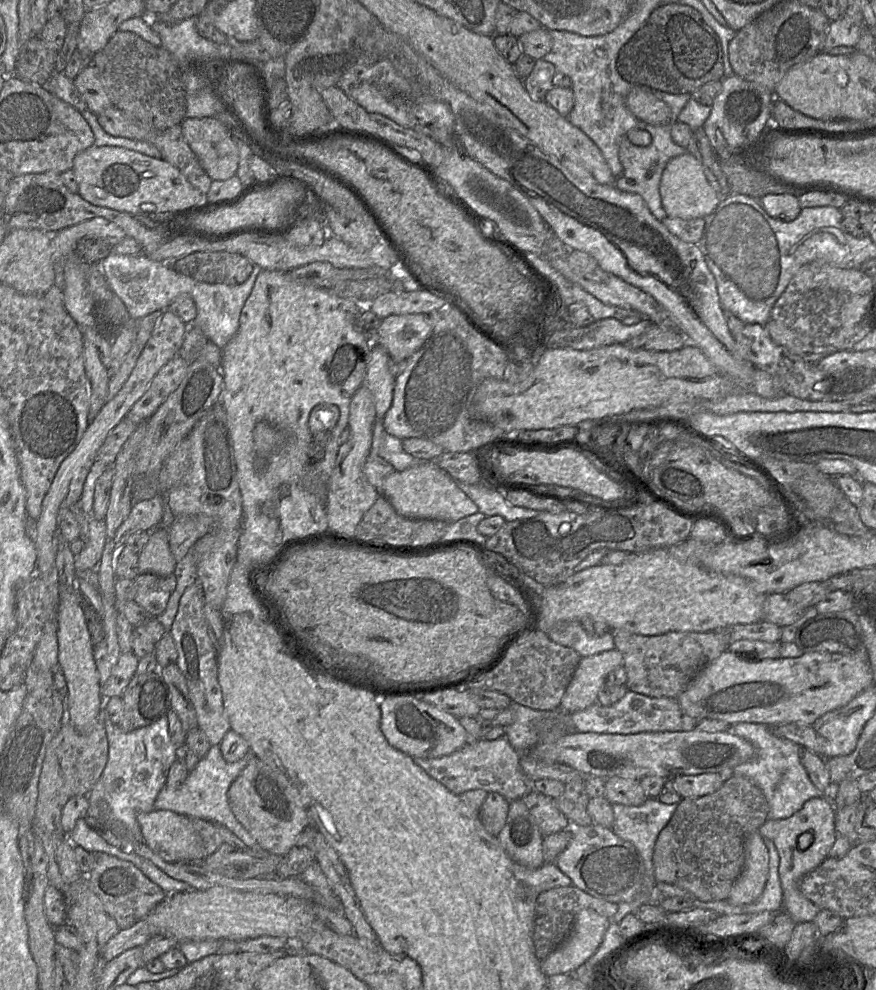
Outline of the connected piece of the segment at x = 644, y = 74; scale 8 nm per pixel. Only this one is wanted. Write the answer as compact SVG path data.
M662 3L620 53L621 77L639 86L669 94L692 94L710 81L724 78L719 37L695 8L680 3Z

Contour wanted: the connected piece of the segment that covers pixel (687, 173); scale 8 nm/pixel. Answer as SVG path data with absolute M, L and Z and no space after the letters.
M689 152L668 161L661 176L659 192L662 206L671 218L704 218L711 214L720 202L719 195L709 183L702 164Z

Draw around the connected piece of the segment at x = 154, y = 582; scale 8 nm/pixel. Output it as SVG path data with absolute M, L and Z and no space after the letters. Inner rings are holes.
M144 573L139 574L134 579L134 583L136 586L136 596L134 601L143 607L151 617L157 617L163 613L171 596L171 591L167 589L164 578L155 574Z

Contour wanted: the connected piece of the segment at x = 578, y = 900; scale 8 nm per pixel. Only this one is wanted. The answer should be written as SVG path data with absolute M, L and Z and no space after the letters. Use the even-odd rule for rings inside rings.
M574 885L555 887L538 896L533 926L533 942L538 959L544 960L567 939L577 914L583 909L591 909L608 919L613 919L618 911L618 904L595 898Z

